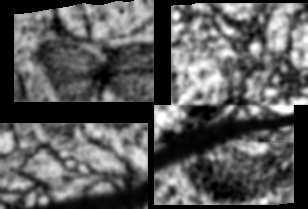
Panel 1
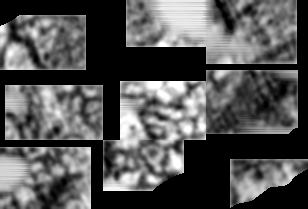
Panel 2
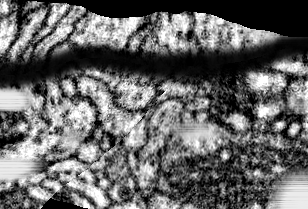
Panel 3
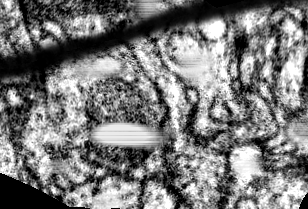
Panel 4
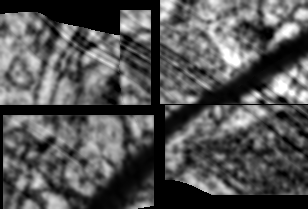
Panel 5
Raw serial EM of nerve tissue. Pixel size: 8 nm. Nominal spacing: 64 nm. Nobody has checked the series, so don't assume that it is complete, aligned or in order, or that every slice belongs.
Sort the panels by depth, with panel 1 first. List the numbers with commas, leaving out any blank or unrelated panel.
1, 4, 5, 3, 2

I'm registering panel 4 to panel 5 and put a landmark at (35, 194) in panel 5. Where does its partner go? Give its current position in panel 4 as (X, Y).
(286, 105)

